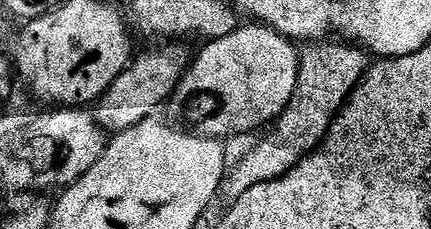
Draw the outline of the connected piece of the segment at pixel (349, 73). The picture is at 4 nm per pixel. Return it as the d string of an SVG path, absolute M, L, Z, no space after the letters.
M331 39L304 48L299 58L297 87L291 102L287 104L287 110L274 122L268 137L261 138L236 165L234 162L230 166L221 186L222 196L234 199L245 195L245 191L257 187L259 183L284 177L297 162L315 152L331 130L335 116L351 98L351 92L359 86L368 68L368 54L350 43Z

